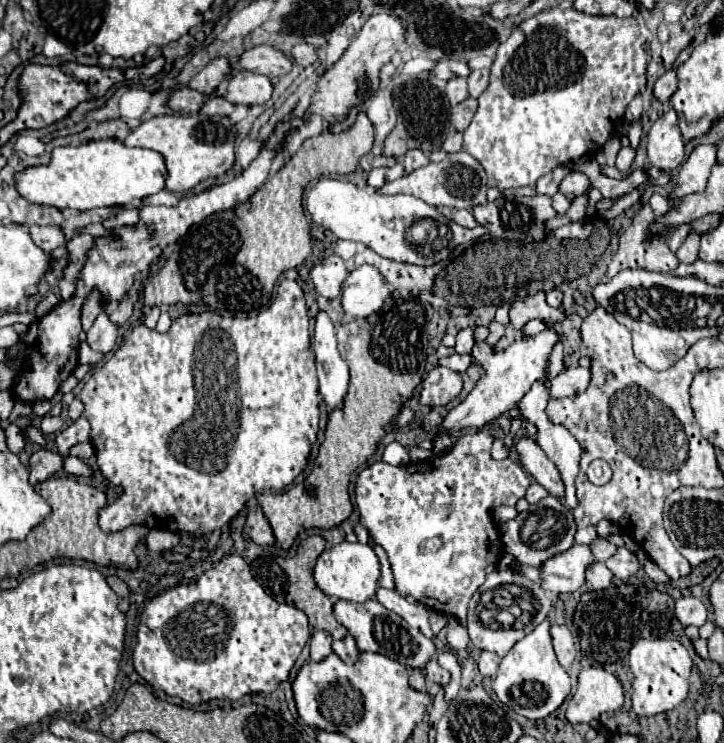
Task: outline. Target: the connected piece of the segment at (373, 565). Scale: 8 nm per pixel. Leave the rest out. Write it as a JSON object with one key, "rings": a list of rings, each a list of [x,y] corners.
{"rings":[[[343,541],[335,547],[325,549],[315,565],[315,581],[323,593],[333,599],[345,599],[351,603],[365,603],[375,597],[375,589],[379,589],[381,565],[375,551],[363,543]]]}

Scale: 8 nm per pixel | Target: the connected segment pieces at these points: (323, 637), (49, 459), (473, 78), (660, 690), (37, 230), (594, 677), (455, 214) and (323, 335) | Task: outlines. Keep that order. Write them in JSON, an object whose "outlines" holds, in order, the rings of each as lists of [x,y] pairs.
{"outlines":[[[[315,631],[309,641],[309,645],[311,645],[309,661],[323,661],[323,657],[329,657],[333,653],[331,643],[333,643],[333,639],[327,631]]],[[[41,449],[41,451],[33,453],[31,455],[31,465],[29,465],[29,469],[31,469],[31,477],[29,477],[31,485],[37,485],[37,483],[45,481],[47,477],[61,473],[63,461],[65,461],[65,457],[61,453],[55,453],[55,451]]],[[[489,69],[471,71],[467,81],[469,81],[469,95],[477,99],[483,93],[483,89],[487,89],[487,85],[489,85]]],[[[641,639],[641,641],[637,641],[629,651],[631,671],[635,677],[633,679],[633,711],[639,717],[655,717],[659,713],[673,711],[679,703],[683,703],[687,699],[693,659],[697,659],[697,657],[700,656],[696,652],[691,653],[689,647],[685,649],[677,641],[669,641],[669,639],[654,639],[654,641]]],[[[33,225],[29,229],[29,233],[31,233],[35,245],[41,247],[43,251],[47,251],[47,253],[51,253],[51,251],[65,245],[65,235],[63,235],[61,227],[57,227],[57,225],[43,225],[43,227]]],[[[601,665],[583,669],[579,673],[579,685],[565,711],[569,723],[589,723],[599,719],[601,713],[617,711],[623,705],[623,687],[617,677],[605,671]]],[[[437,207],[437,209],[439,209],[447,219],[459,223],[461,227],[469,227],[469,229],[473,229],[473,227],[479,225],[479,223],[475,221],[475,217],[471,215],[471,211],[467,211],[467,209],[451,209],[451,207]]],[[[319,311],[315,323],[313,351],[317,355],[317,375],[319,375],[319,393],[329,411],[343,409],[343,401],[349,389],[349,369],[337,351],[335,327],[327,313]]]]}

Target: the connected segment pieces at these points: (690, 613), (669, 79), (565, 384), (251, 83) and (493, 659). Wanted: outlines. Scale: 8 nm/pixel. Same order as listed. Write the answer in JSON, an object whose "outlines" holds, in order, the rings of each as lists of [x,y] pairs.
{"outlines":[[[[681,597],[675,603],[675,617],[683,625],[703,625],[707,619],[707,607],[697,597]]],[[[671,69],[671,71],[667,71],[657,83],[655,83],[655,97],[661,101],[661,103],[665,103],[665,101],[669,101],[669,97],[675,93],[675,89],[677,89],[677,69]]],[[[567,367],[561,375],[557,375],[553,379],[551,397],[569,397],[569,395],[577,395],[583,393],[583,389],[587,389],[587,385],[591,383],[591,369],[589,367]]],[[[237,71],[229,79],[227,95],[225,99],[231,103],[243,103],[243,105],[265,105],[271,99],[273,83],[269,77],[263,77],[259,73],[247,73]]],[[[483,651],[481,657],[479,657],[479,661],[477,661],[481,675],[485,675],[485,677],[495,677],[497,667],[499,667],[499,661],[501,661],[501,659],[499,659],[495,653]]]]}

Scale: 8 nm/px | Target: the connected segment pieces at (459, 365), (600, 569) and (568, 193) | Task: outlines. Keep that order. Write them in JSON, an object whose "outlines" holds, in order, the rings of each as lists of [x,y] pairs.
{"outlines":[[[[453,353],[453,355],[449,355],[449,357],[439,359],[439,365],[447,367],[447,369],[451,369],[451,371],[455,371],[455,373],[465,373],[471,363],[473,363],[473,357],[467,355],[467,353],[463,353],[463,355]]],[[[593,563],[589,569],[587,569],[587,585],[593,589],[593,591],[603,591],[603,589],[609,589],[613,585],[613,575],[611,571],[605,567],[605,563]]],[[[571,171],[559,185],[559,191],[569,199],[573,201],[575,197],[579,195],[587,195],[591,189],[591,183],[587,181],[587,177],[583,177],[583,173],[579,171]]]]}

